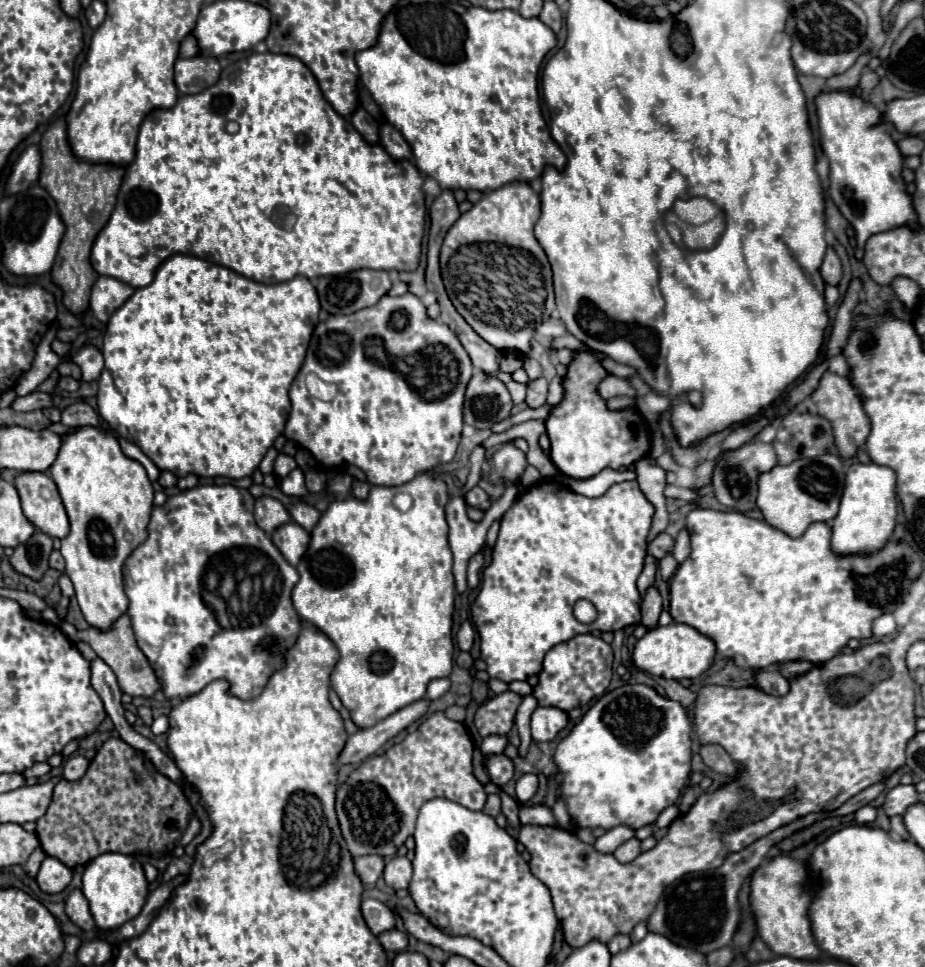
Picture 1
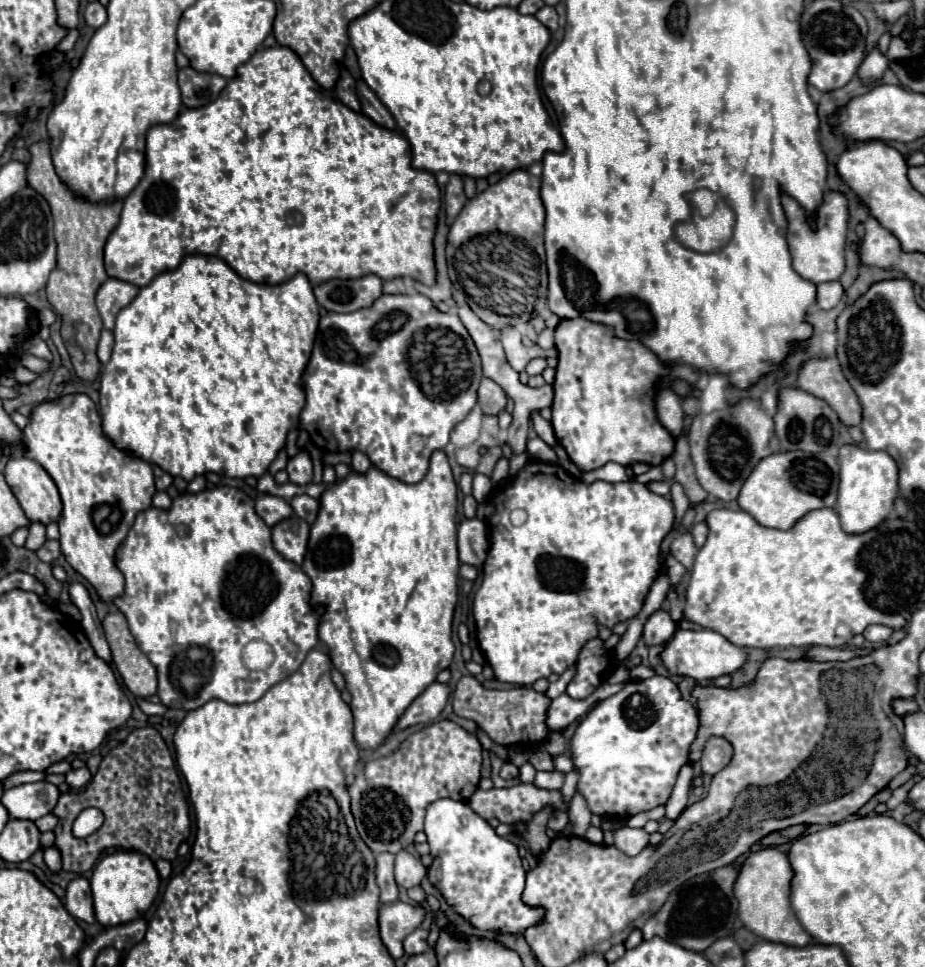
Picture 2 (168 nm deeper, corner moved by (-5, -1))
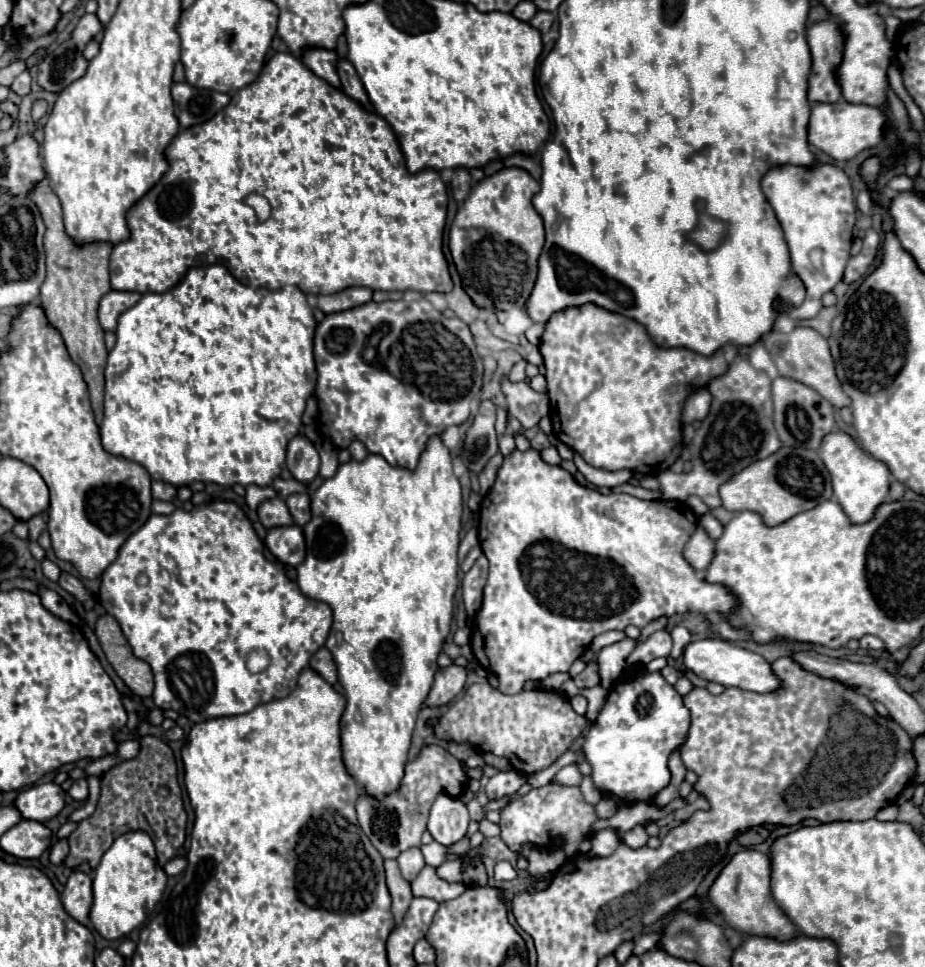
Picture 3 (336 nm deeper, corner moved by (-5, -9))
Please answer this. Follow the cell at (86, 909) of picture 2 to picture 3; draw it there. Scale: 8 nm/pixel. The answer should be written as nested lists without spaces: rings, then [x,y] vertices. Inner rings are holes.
[[[73,871],[71,877],[67,879],[67,885],[63,889],[61,895],[63,907],[65,911],[79,921],[81,925],[89,923],[89,911],[91,911],[91,903],[93,903],[93,893],[91,893],[91,877],[81,873],[81,871]]]

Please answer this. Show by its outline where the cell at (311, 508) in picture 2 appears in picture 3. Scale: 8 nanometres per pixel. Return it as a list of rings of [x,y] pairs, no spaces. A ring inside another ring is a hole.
[[[295,493],[295,495],[289,495],[287,497],[287,505],[289,505],[289,511],[293,515],[293,521],[303,527],[309,523],[309,517],[311,517],[311,509],[309,509],[309,495],[301,495],[301,493]]]

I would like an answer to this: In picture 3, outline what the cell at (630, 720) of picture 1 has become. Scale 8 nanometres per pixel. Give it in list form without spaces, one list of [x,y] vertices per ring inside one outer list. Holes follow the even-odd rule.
[[[641,673],[635,675],[633,681],[619,681],[609,691],[609,697],[589,727],[589,733],[583,741],[585,761],[591,765],[591,779],[597,791],[609,793],[621,801],[645,801],[651,803],[671,781],[669,771],[669,755],[677,751],[685,741],[691,727],[691,713],[683,705],[681,695],[671,687],[659,673]]]

